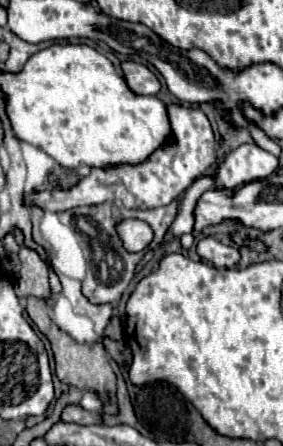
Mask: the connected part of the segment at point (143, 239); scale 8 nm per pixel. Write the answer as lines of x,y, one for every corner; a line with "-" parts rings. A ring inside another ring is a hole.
124,220
118,224
118,234
124,242
124,248
128,252
140,252
144,250
152,240
152,230
146,222
140,220

